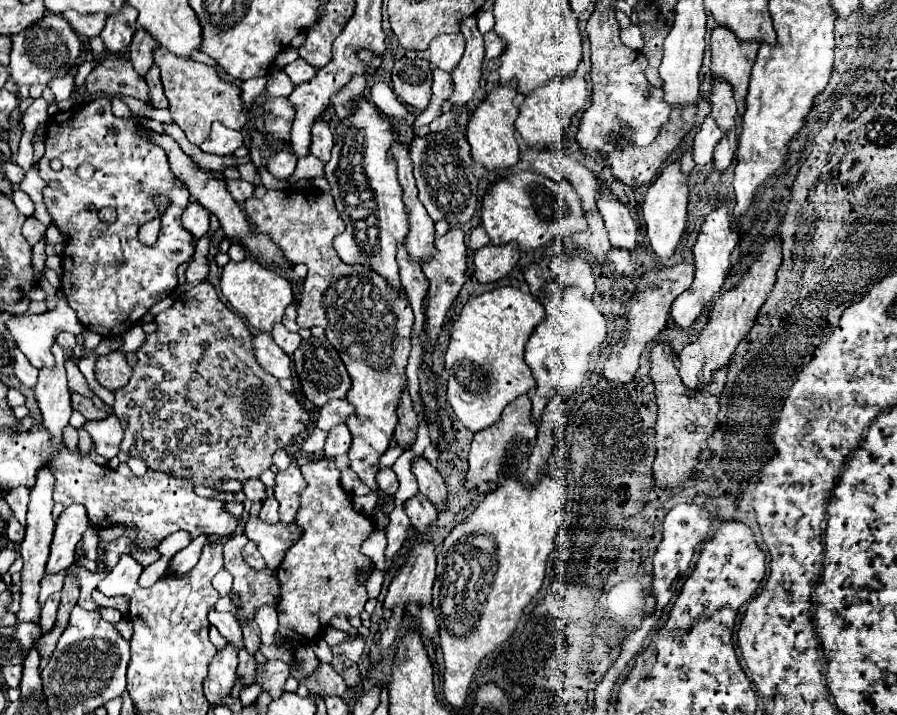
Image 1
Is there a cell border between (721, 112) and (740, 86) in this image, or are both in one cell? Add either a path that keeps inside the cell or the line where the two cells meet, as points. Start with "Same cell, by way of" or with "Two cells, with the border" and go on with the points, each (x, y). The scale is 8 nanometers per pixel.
Two cells, with the border (713, 80), (722, 80), (723, 82), (729, 83), (732, 86), (733, 96), (737, 103), (736, 121), (738, 126)

